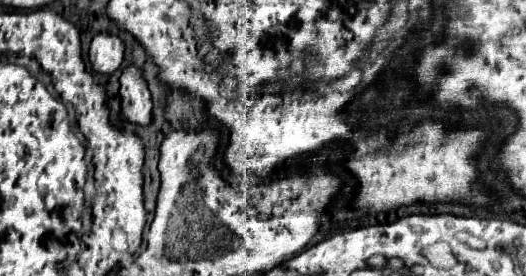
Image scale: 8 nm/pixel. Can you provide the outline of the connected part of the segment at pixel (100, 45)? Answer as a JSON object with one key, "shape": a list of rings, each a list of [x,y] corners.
{"shape":[[[101,31],[93,37],[89,47],[89,61],[97,73],[113,73],[123,61],[125,45],[119,35]]]}

